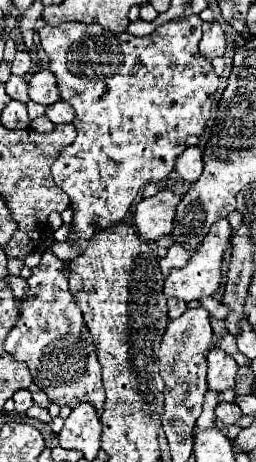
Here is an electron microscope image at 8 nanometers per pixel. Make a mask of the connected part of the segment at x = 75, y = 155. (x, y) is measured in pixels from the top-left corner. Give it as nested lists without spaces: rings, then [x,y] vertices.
[[[199,16],[169,20],[149,36],[131,36],[127,32],[113,34],[103,26],[81,22],[65,22],[57,26],[45,24],[39,30],[41,46],[49,56],[49,70],[55,74],[57,86],[61,88],[61,98],[71,102],[77,112],[73,120],[77,138],[51,166],[57,186],[71,198],[71,208],[75,210],[73,230],[77,234],[75,240],[53,244],[51,250],[57,258],[65,262],[77,258],[95,228],[111,228],[121,222],[145,184],[165,180],[171,174],[177,156],[187,148],[187,136],[203,134],[211,116],[219,78],[215,76],[211,62],[197,50],[201,24],[203,20]]]

